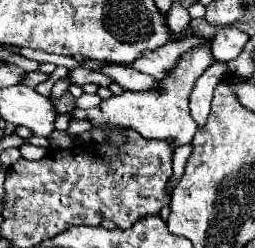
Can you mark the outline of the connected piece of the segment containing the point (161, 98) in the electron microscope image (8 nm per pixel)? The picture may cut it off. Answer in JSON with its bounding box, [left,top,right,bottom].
[74,44,214,148]

